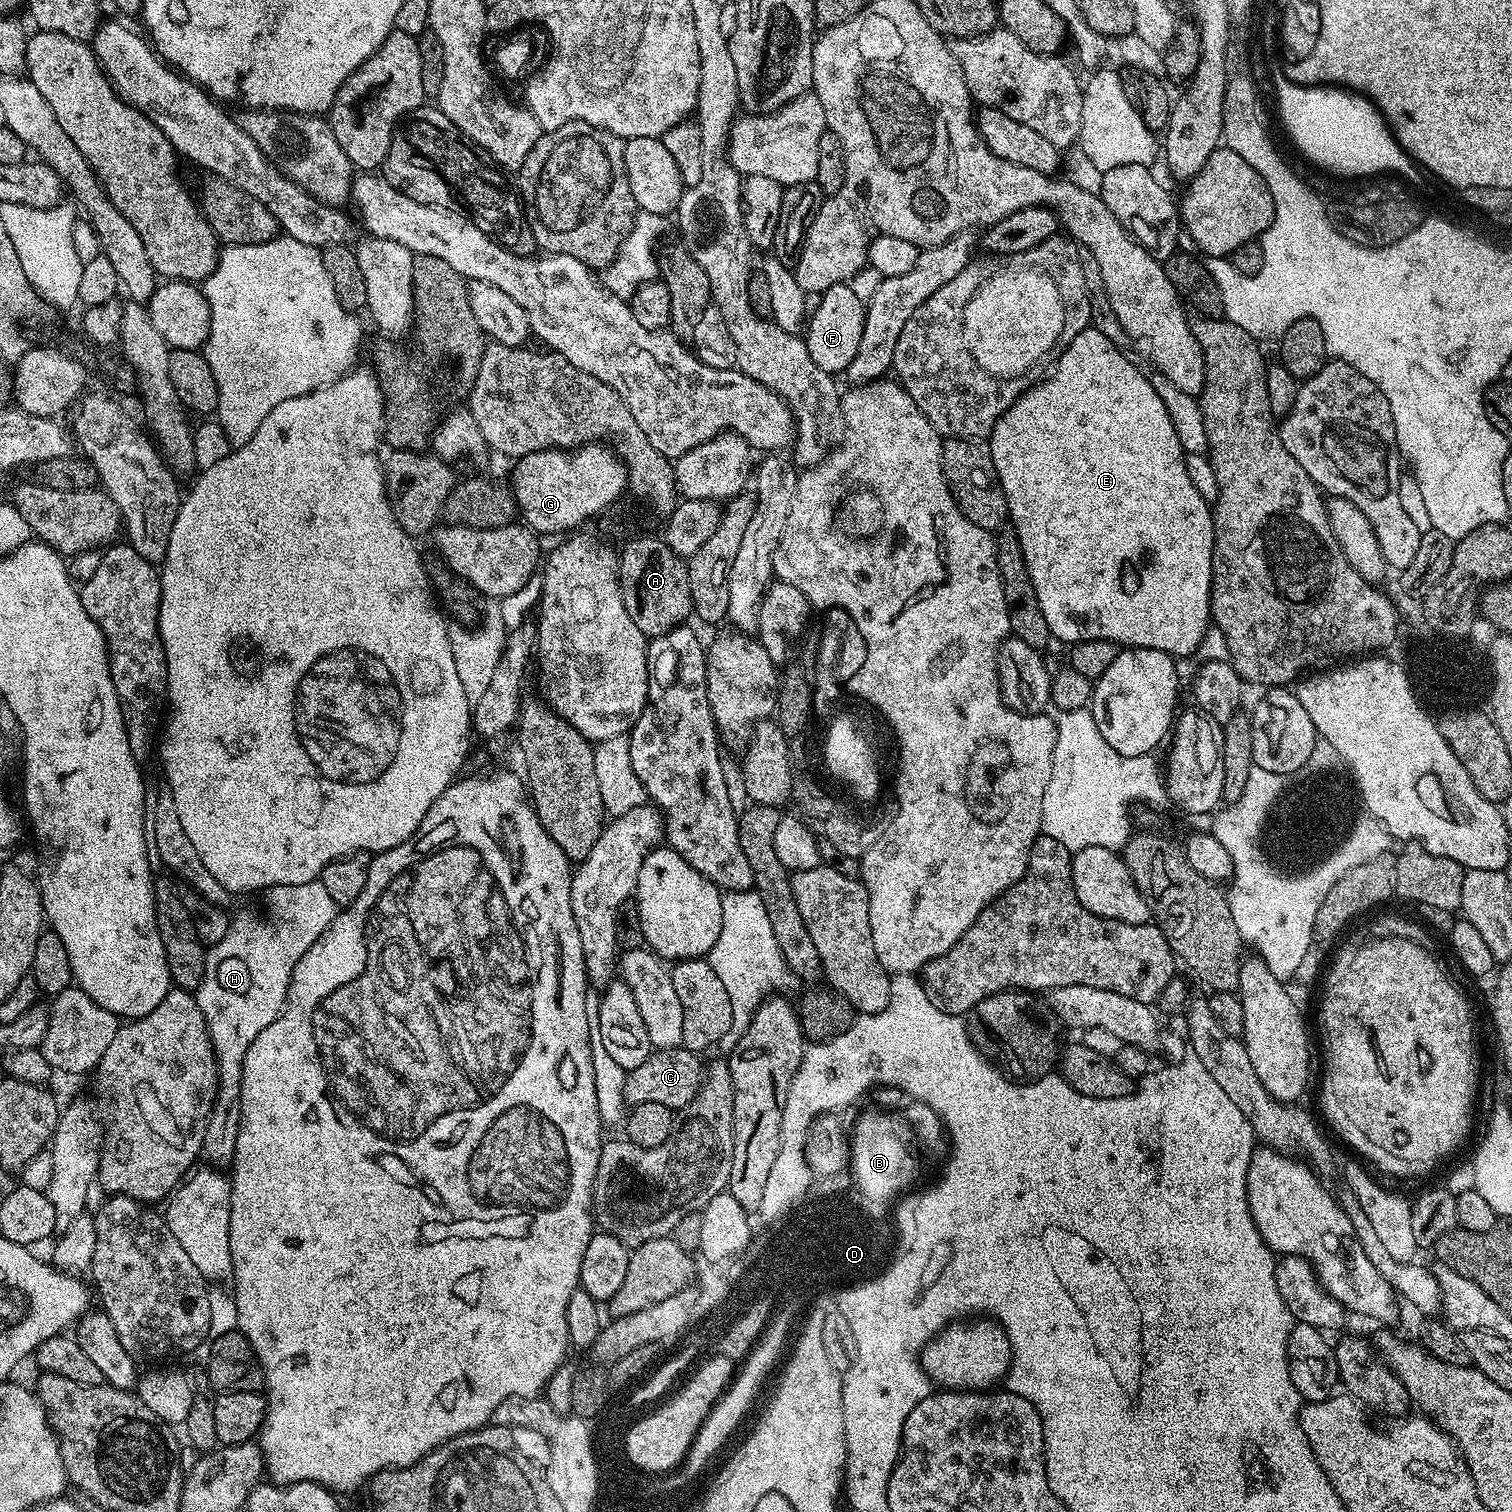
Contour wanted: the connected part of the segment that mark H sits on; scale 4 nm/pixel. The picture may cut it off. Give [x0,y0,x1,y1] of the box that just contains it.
[194,880,338,1170]

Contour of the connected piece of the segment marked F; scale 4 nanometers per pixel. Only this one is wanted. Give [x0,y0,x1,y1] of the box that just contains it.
[806,282,866,374]

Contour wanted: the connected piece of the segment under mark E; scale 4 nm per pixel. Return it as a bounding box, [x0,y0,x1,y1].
[986,326,1216,658]

